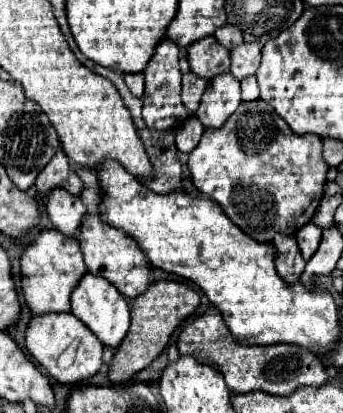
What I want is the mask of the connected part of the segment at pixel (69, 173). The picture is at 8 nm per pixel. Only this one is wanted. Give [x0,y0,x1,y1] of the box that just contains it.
[35,149,83,195]

